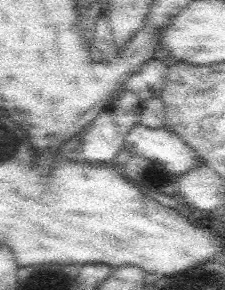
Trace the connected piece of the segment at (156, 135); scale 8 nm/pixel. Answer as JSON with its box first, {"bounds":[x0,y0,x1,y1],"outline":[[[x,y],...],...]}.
{"bounds":[122,123,202,175],"outline":[[[140,123],[126,133],[122,151],[128,151],[130,157],[158,161],[176,175],[184,175],[202,165],[202,161],[194,157],[194,153],[180,137],[176,137],[176,133],[168,129],[150,129]]]}

